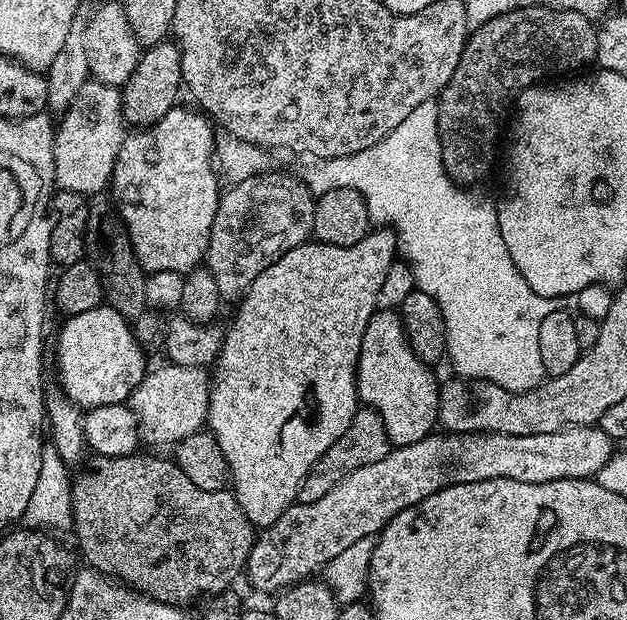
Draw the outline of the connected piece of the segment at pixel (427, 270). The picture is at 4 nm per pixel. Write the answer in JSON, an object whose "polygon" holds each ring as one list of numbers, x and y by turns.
{"polygon":[[436,101,419,104,419,108,415,108,415,112,411,112,411,116,407,116,407,120,403,120,403,124,399,124,399,128,395,128,386,138,379,140,371,148,363,148,363,152,355,152,342,158,318,158,310,161,308,164,310,166,306,168,305,174,303,173,303,181,313,195,320,196,331,192,331,188,339,188,340,186,343,188,355,188,355,192,359,192,367,204,370,223,376,224,381,228,388,228,396,234,397,249,403,255,404,261,413,269,414,287,427,292,427,296,431,296,439,304,439,312,445,321,447,362,453,365,453,370,457,373,454,375,458,379,494,382,499,388,514,392,518,390,534,390,540,382,545,381,547,375,543,368,543,356,539,352,539,324,543,324,543,319,546,316,551,316,551,312,555,312,559,308,558,299,539,296,539,292,535,292,531,288,531,284,527,284,527,280,523,280,519,268,515,268,515,260,511,260,511,252,507,252,507,244,503,244,503,236,497,227,497,211,494,203,492,201,490,203,484,202,483,199,476,198,469,191,472,189,454,182,445,173,445,165,441,159,439,128,437,127]]}

